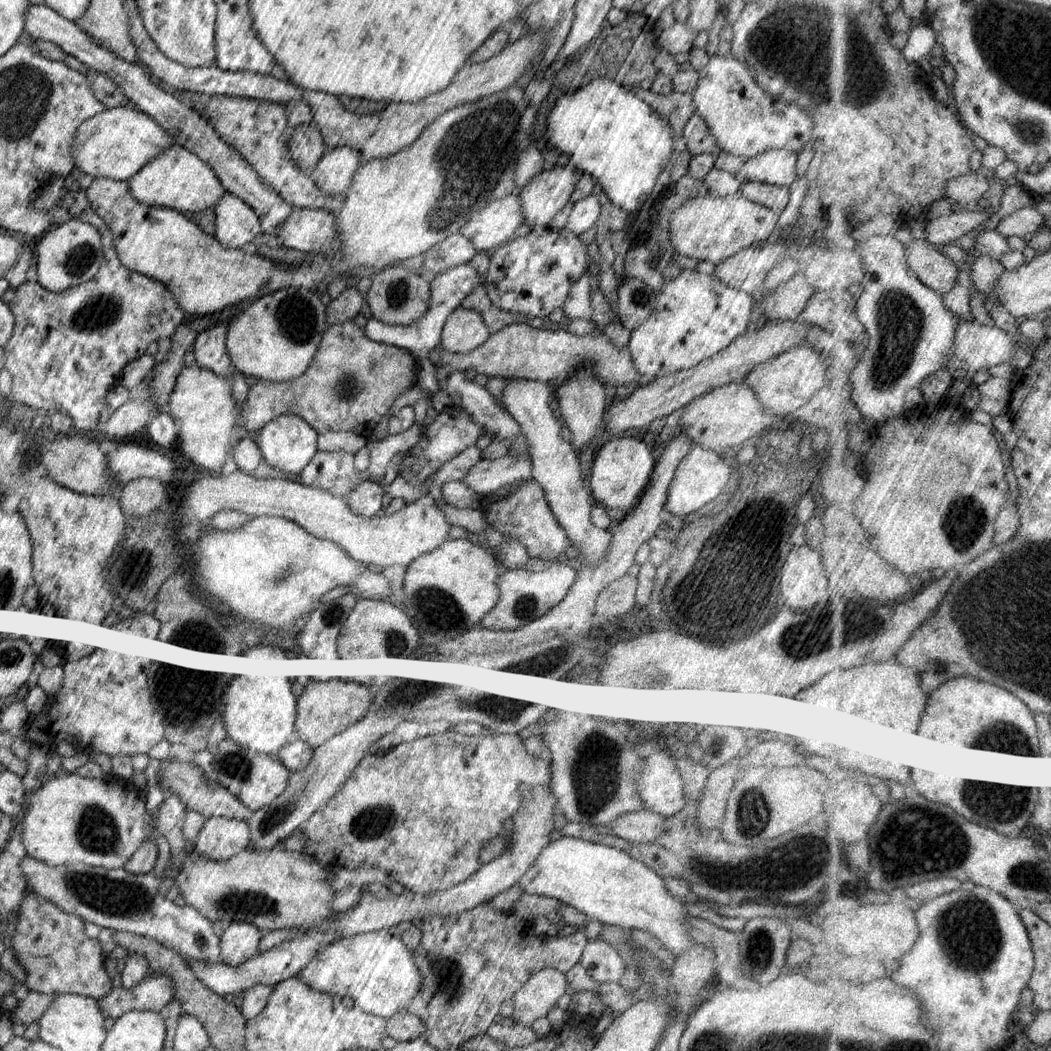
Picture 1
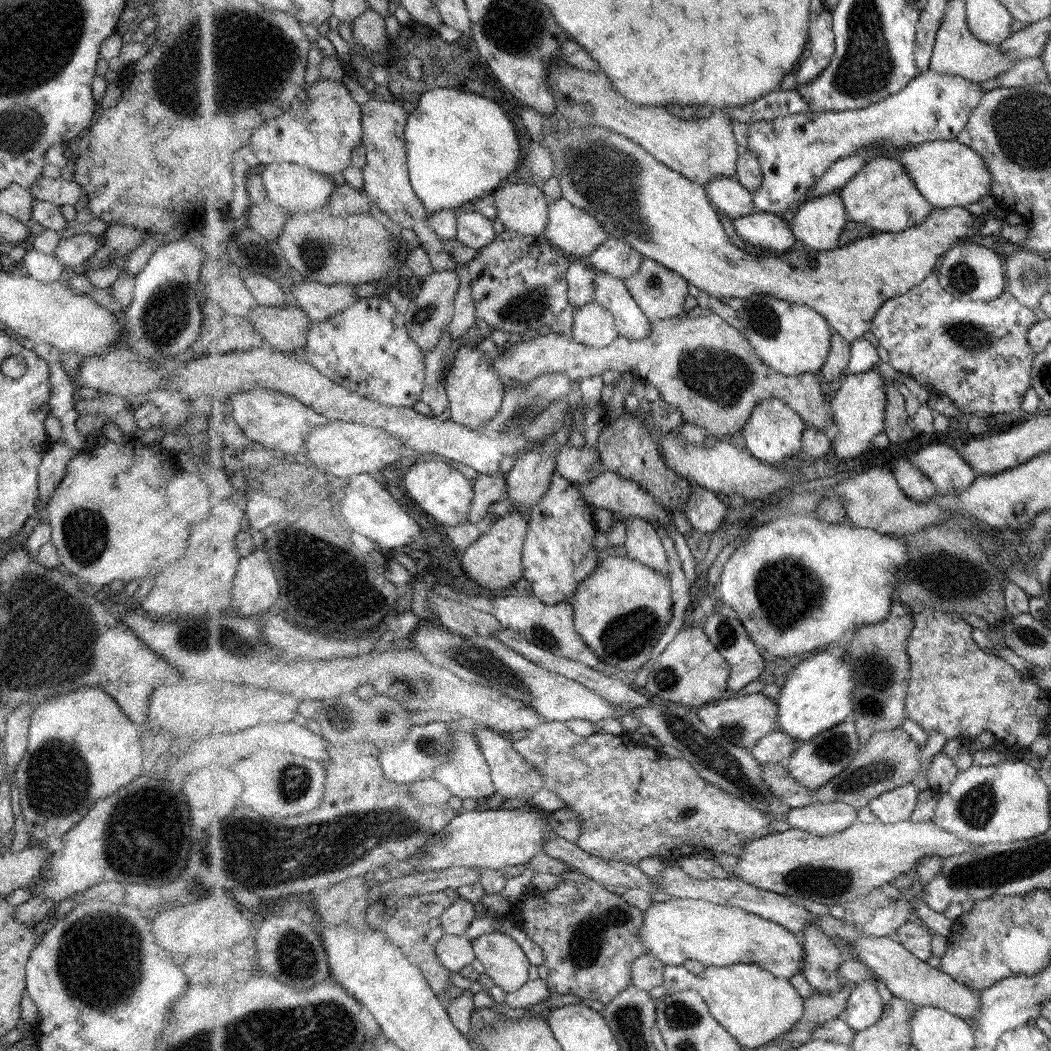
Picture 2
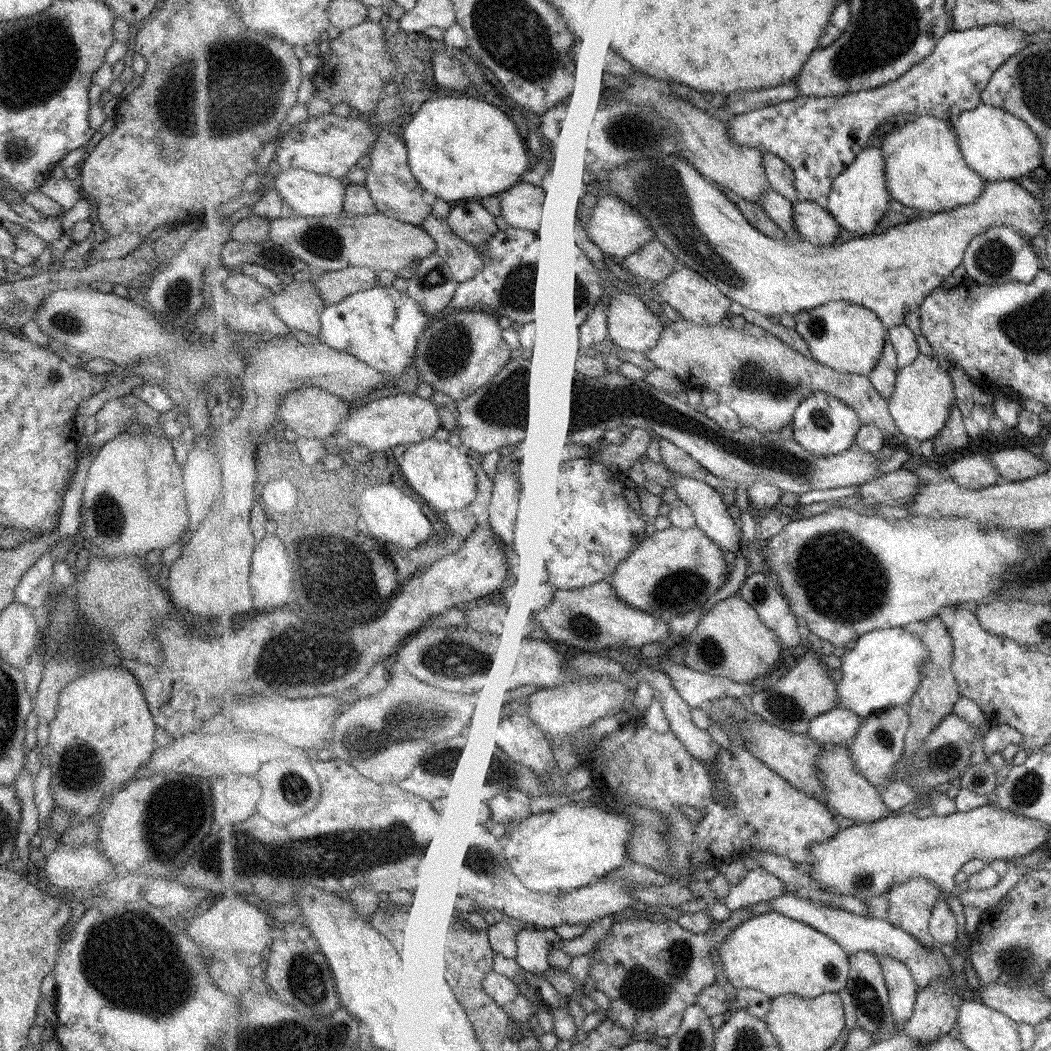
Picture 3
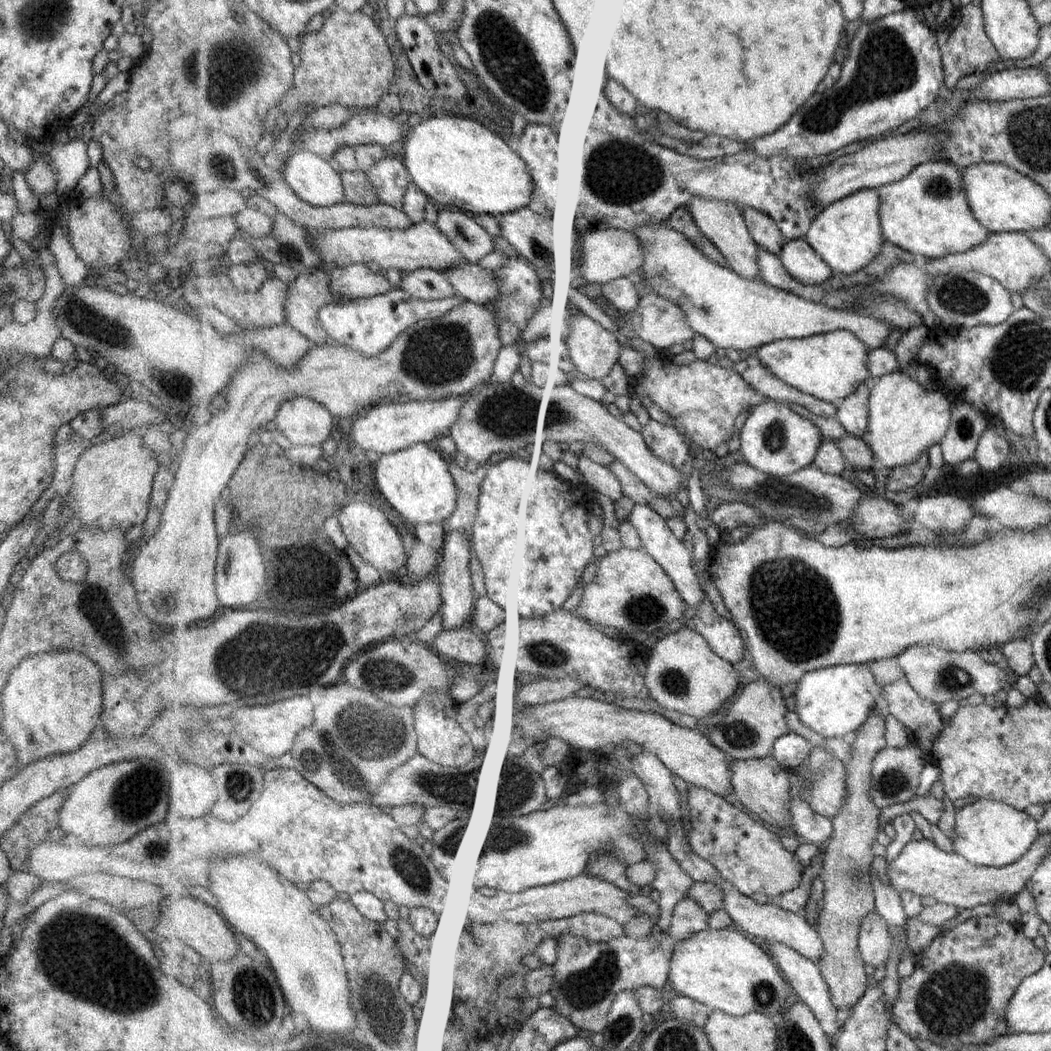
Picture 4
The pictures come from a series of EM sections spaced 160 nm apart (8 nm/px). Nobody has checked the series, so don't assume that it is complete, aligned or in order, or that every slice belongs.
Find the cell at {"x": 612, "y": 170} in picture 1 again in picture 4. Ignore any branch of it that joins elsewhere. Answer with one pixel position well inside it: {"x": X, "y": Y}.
{"x": 460, "y": 163}

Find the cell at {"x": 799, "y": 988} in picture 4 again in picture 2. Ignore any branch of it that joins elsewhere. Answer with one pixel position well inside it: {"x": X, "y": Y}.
{"x": 865, "y": 1010}

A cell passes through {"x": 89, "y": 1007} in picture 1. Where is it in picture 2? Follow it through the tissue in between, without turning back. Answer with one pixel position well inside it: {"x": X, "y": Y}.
{"x": 1010, "y": 1003}

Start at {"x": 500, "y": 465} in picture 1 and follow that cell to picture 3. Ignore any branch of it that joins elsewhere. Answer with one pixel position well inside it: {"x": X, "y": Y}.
{"x": 713, "y": 515}

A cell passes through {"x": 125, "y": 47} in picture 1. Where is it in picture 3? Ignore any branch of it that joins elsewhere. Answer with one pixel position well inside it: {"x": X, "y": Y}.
{"x": 981, "y": 3}

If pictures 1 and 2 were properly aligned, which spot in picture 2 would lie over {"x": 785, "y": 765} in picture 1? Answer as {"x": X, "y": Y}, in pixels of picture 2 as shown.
{"x": 264, "y": 743}

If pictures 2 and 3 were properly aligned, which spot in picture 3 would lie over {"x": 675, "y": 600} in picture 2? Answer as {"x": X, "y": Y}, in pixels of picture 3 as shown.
{"x": 709, "y": 567}

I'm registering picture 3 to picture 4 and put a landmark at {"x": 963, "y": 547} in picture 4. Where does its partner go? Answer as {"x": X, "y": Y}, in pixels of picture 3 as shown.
{"x": 1017, "y": 505}

